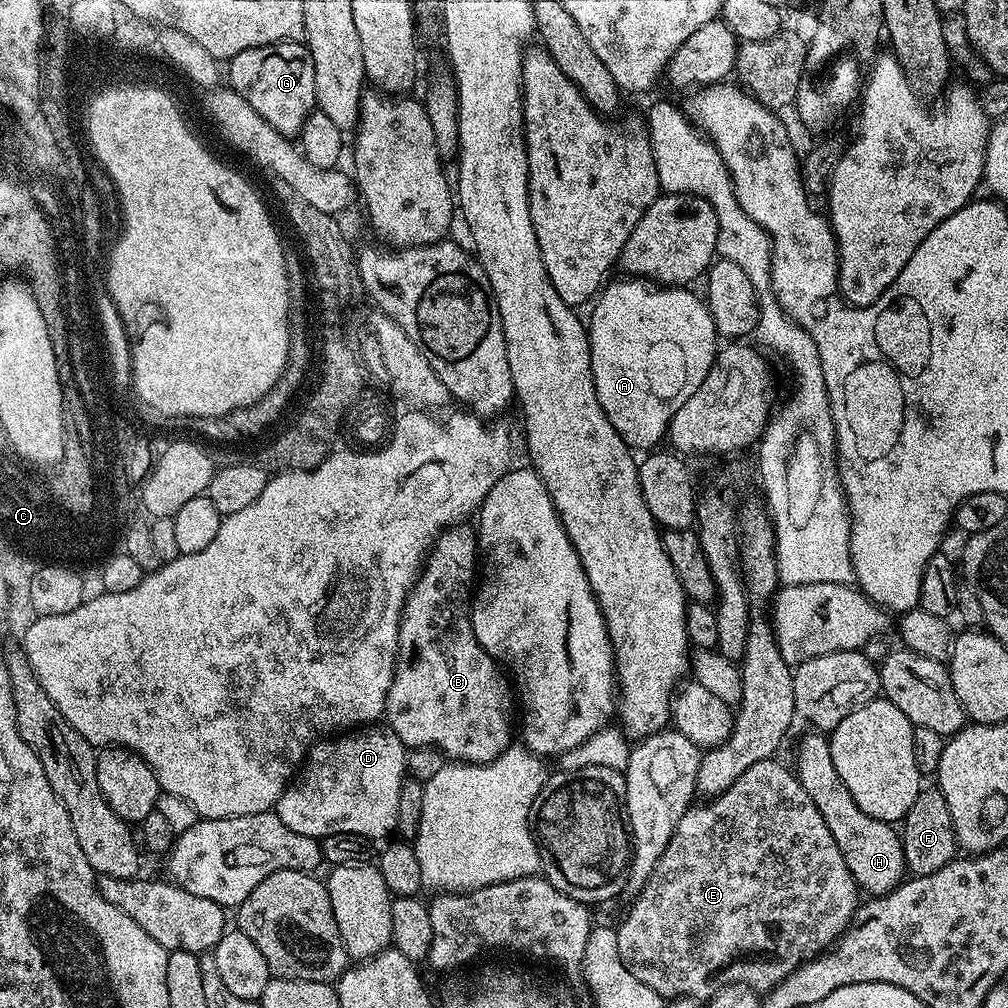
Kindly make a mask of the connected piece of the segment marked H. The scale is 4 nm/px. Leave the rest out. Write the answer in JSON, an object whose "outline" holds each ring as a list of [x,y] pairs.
{"outline":[[[809,731],[809,736],[800,740],[796,748],[796,764],[794,771],[802,790],[810,794],[810,802],[818,806],[818,814],[822,814],[822,822],[830,826],[830,834],[834,834],[834,842],[838,842],[838,850],[842,850],[842,858],[856,880],[857,889],[869,897],[885,896],[892,892],[905,879],[904,847],[900,841],[900,832],[889,821],[870,818],[854,798],[850,798],[850,790],[846,790],[846,782],[838,778],[838,770],[834,770],[834,758],[830,758],[830,746],[819,731]]]}

